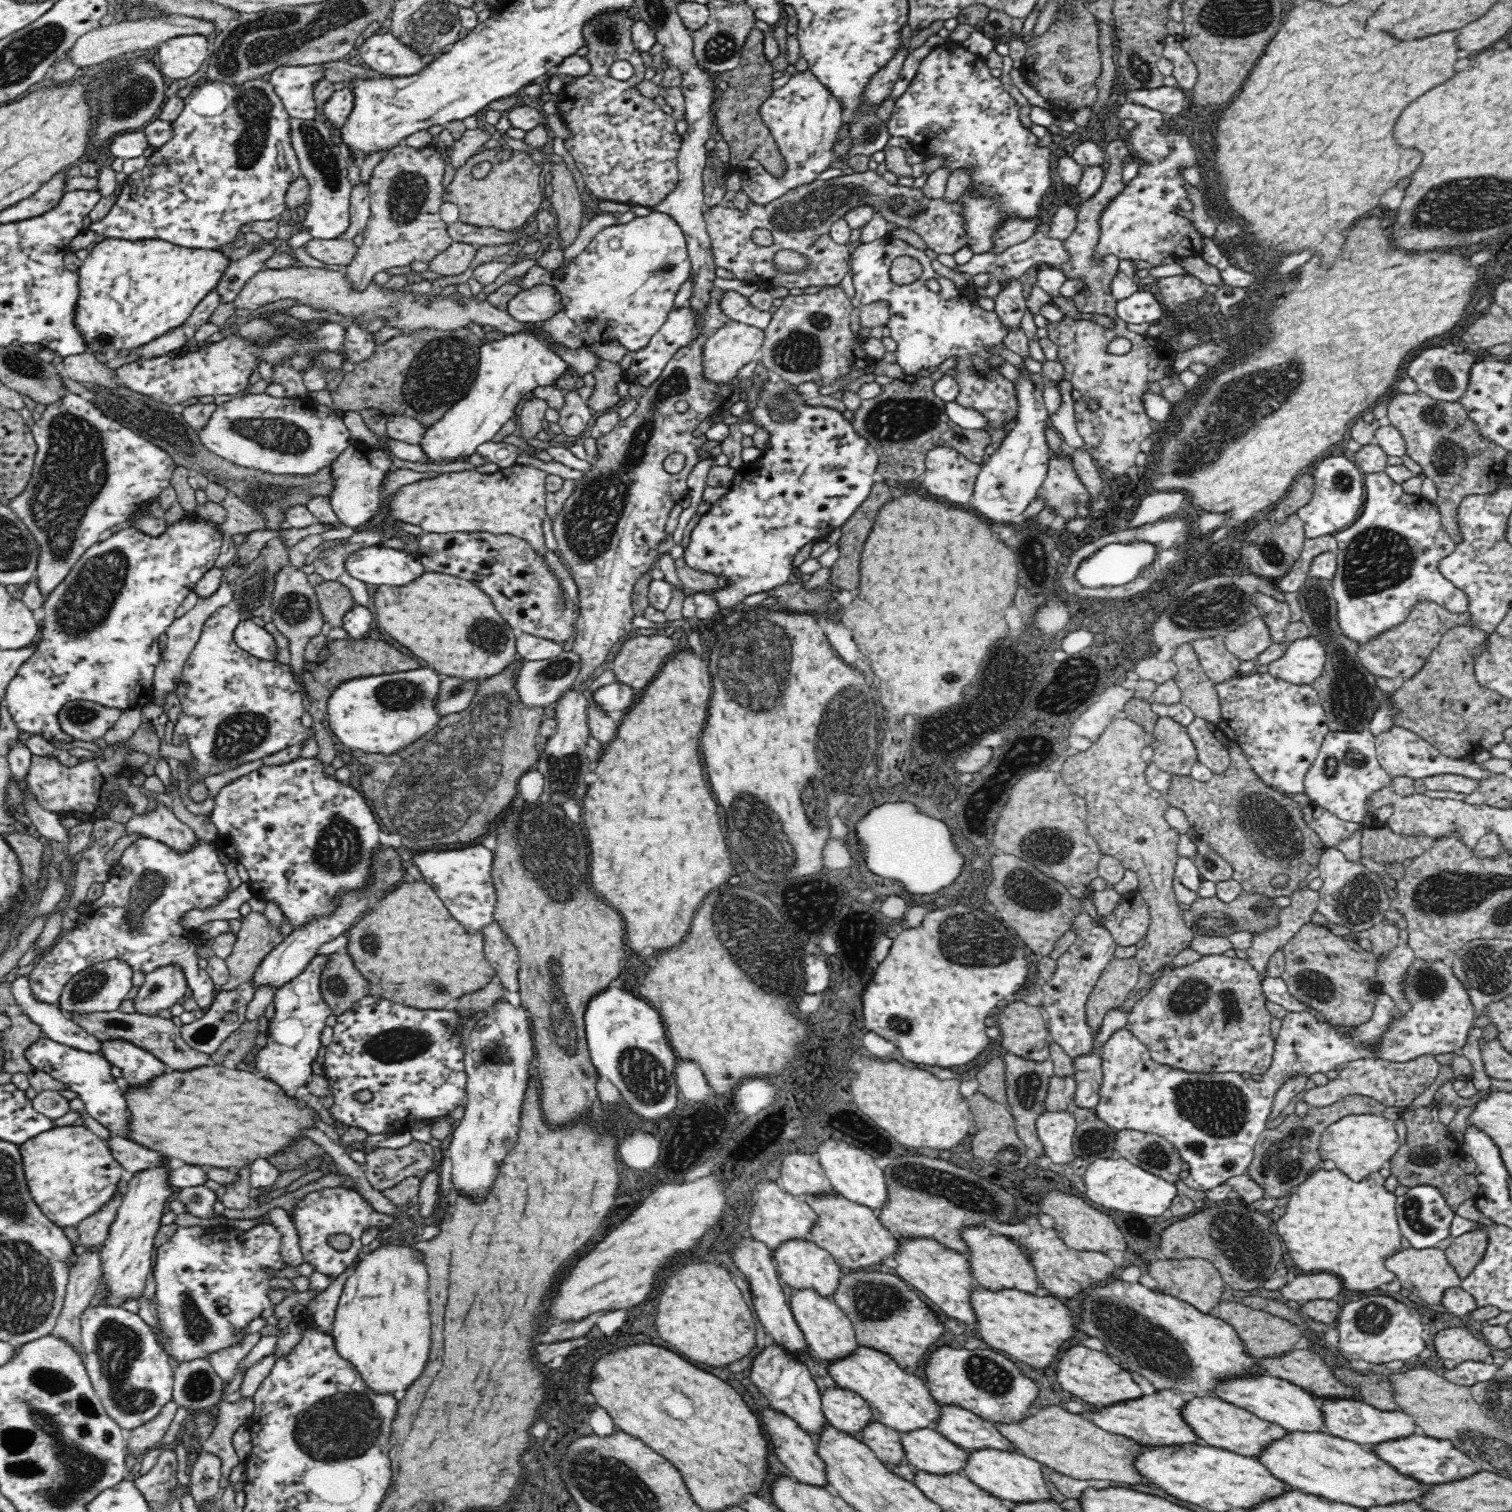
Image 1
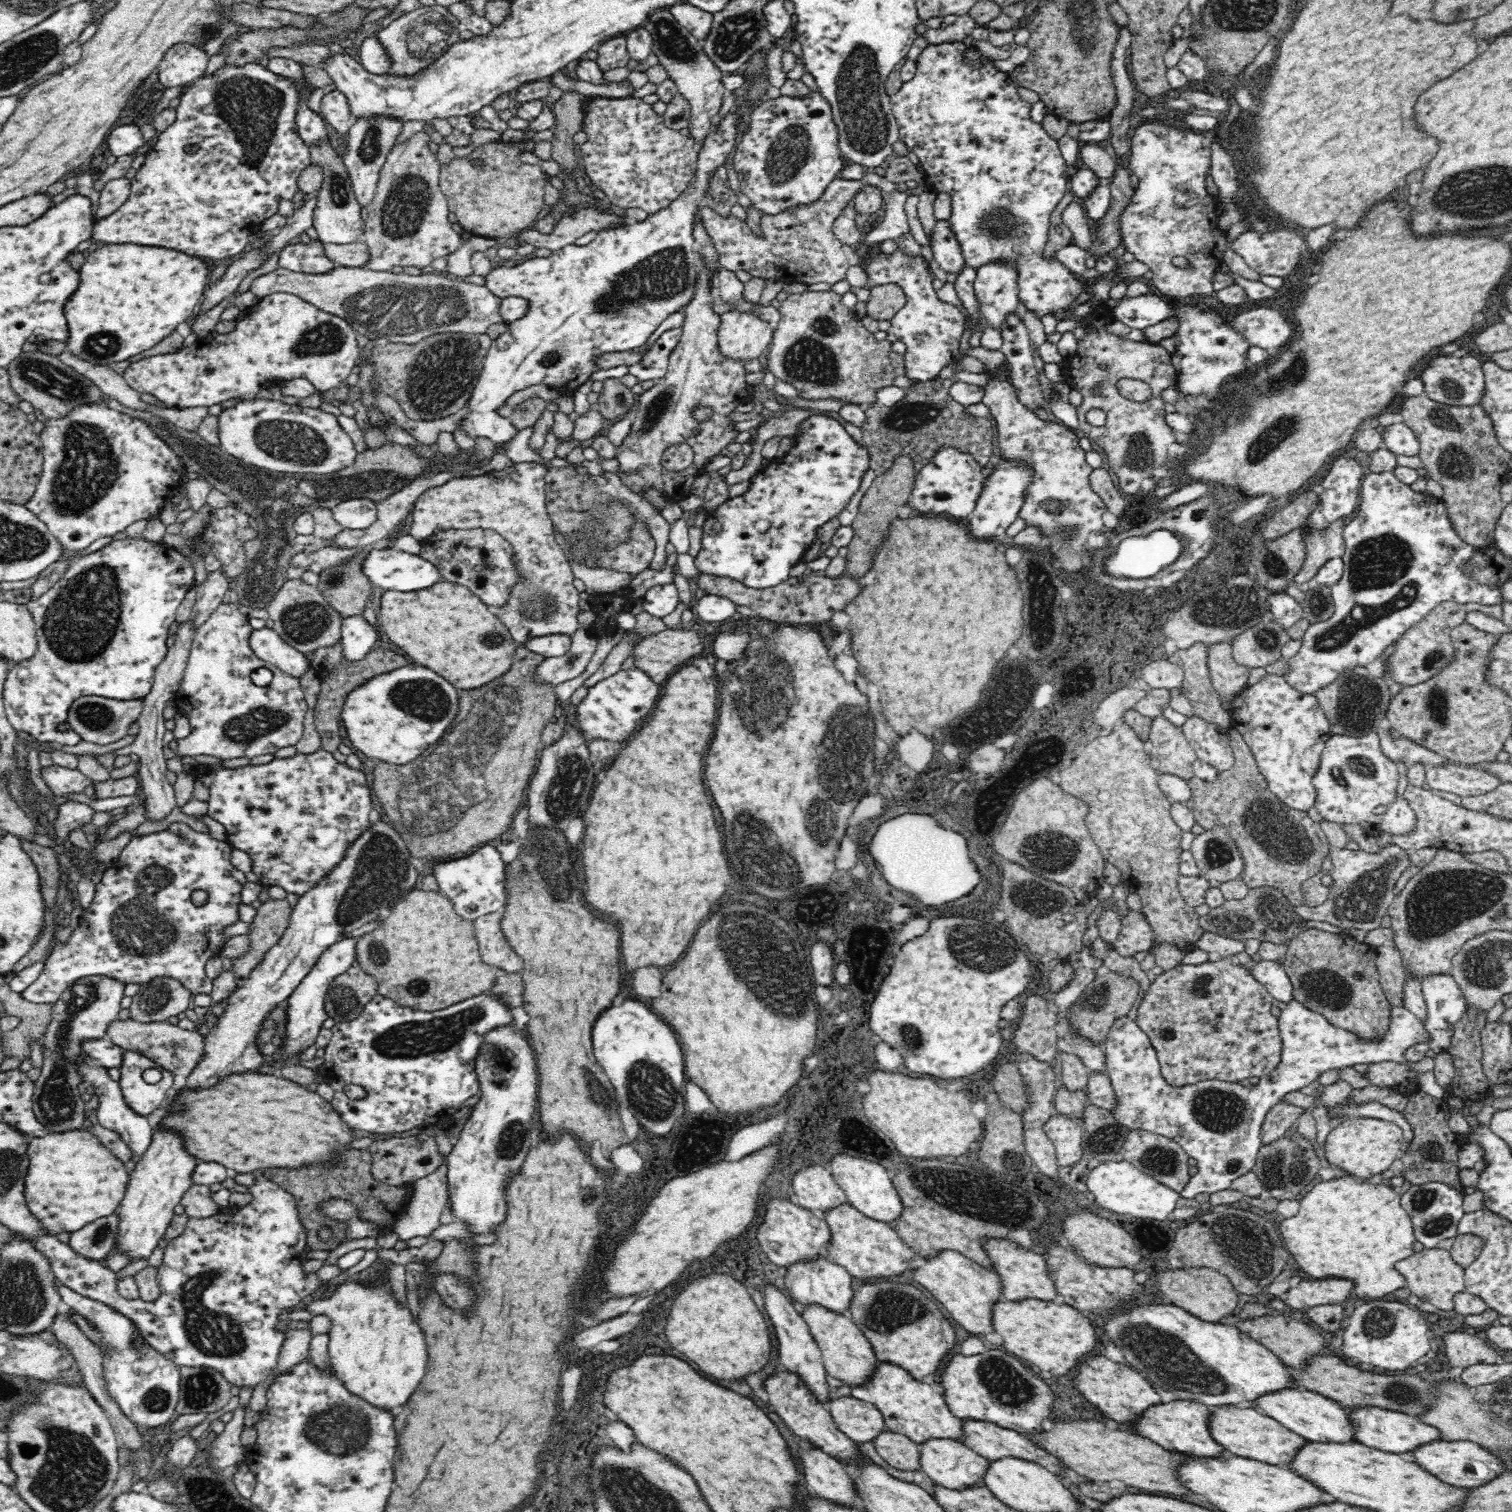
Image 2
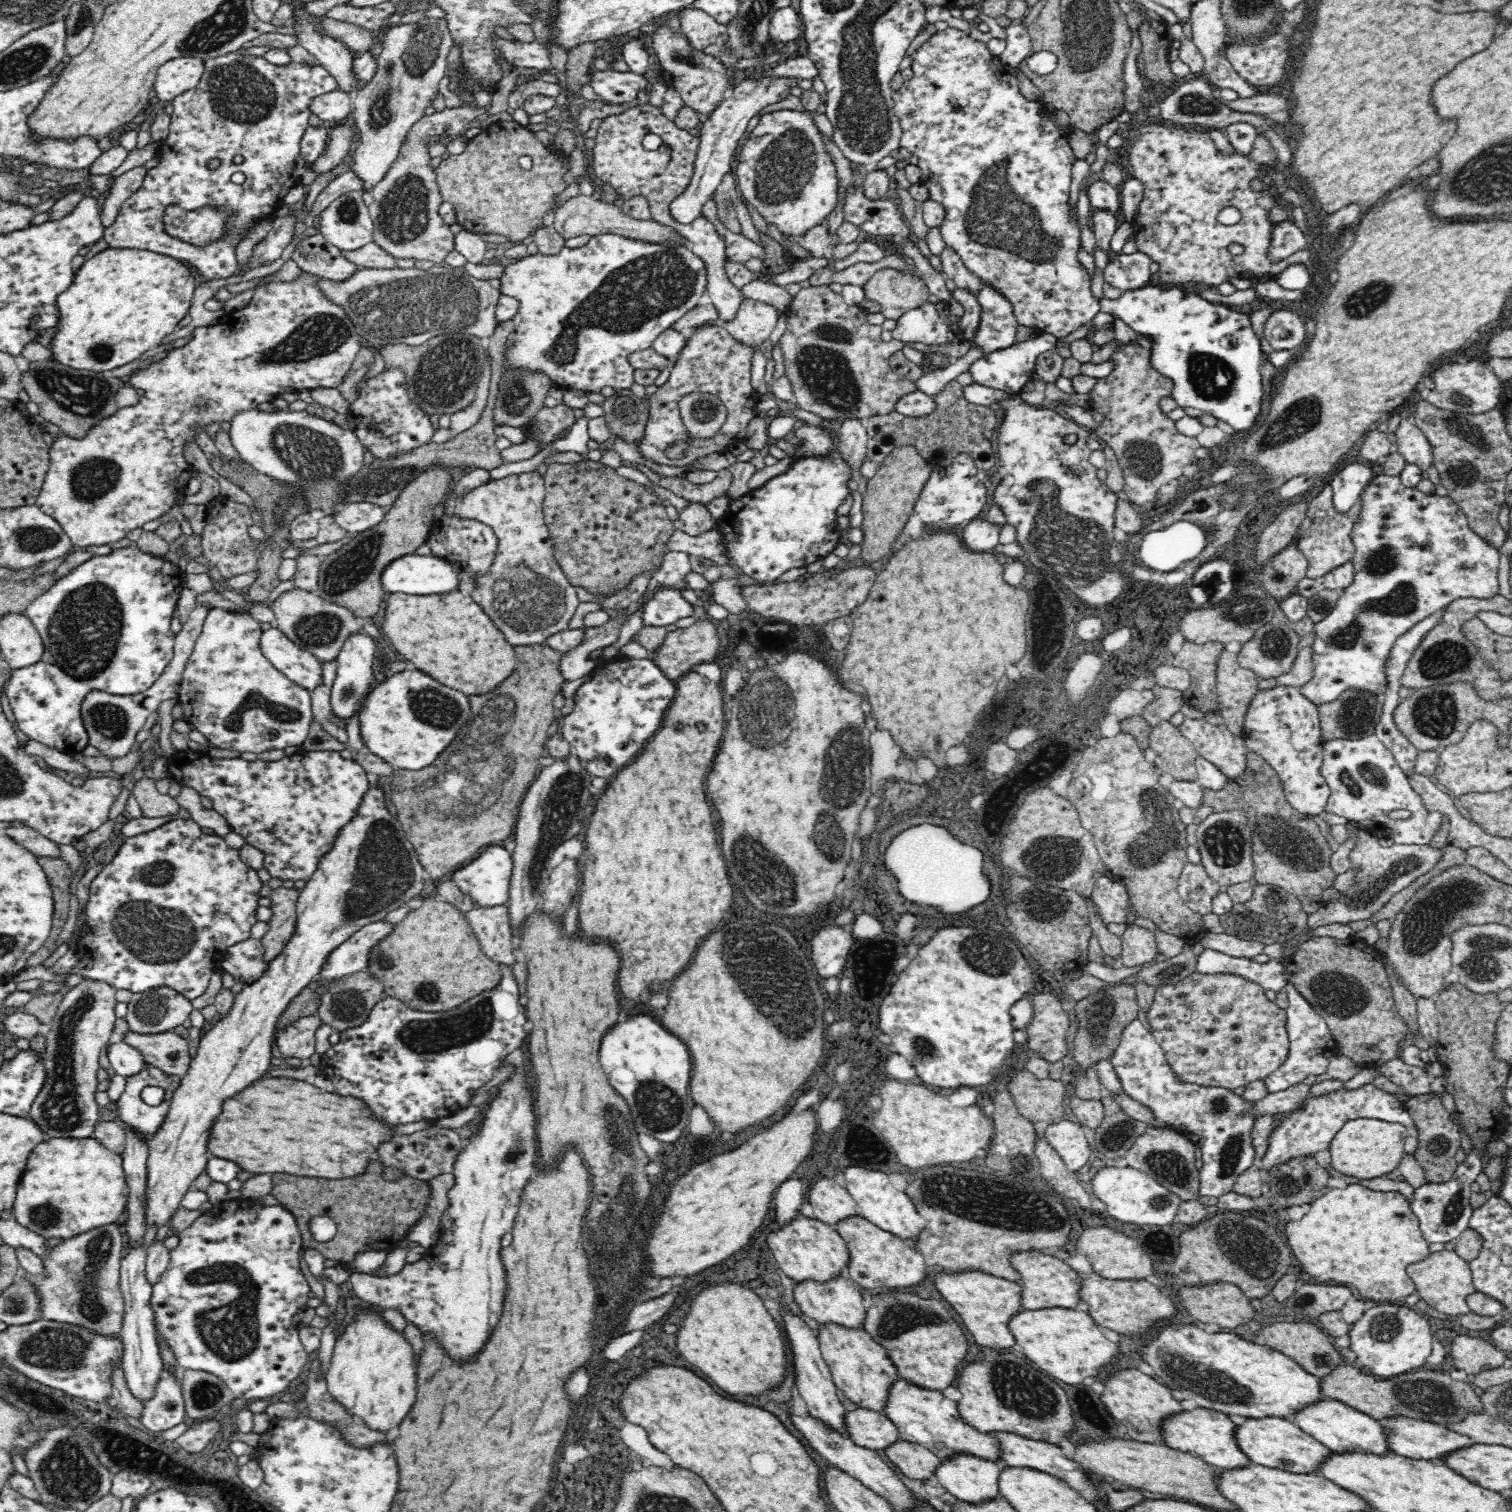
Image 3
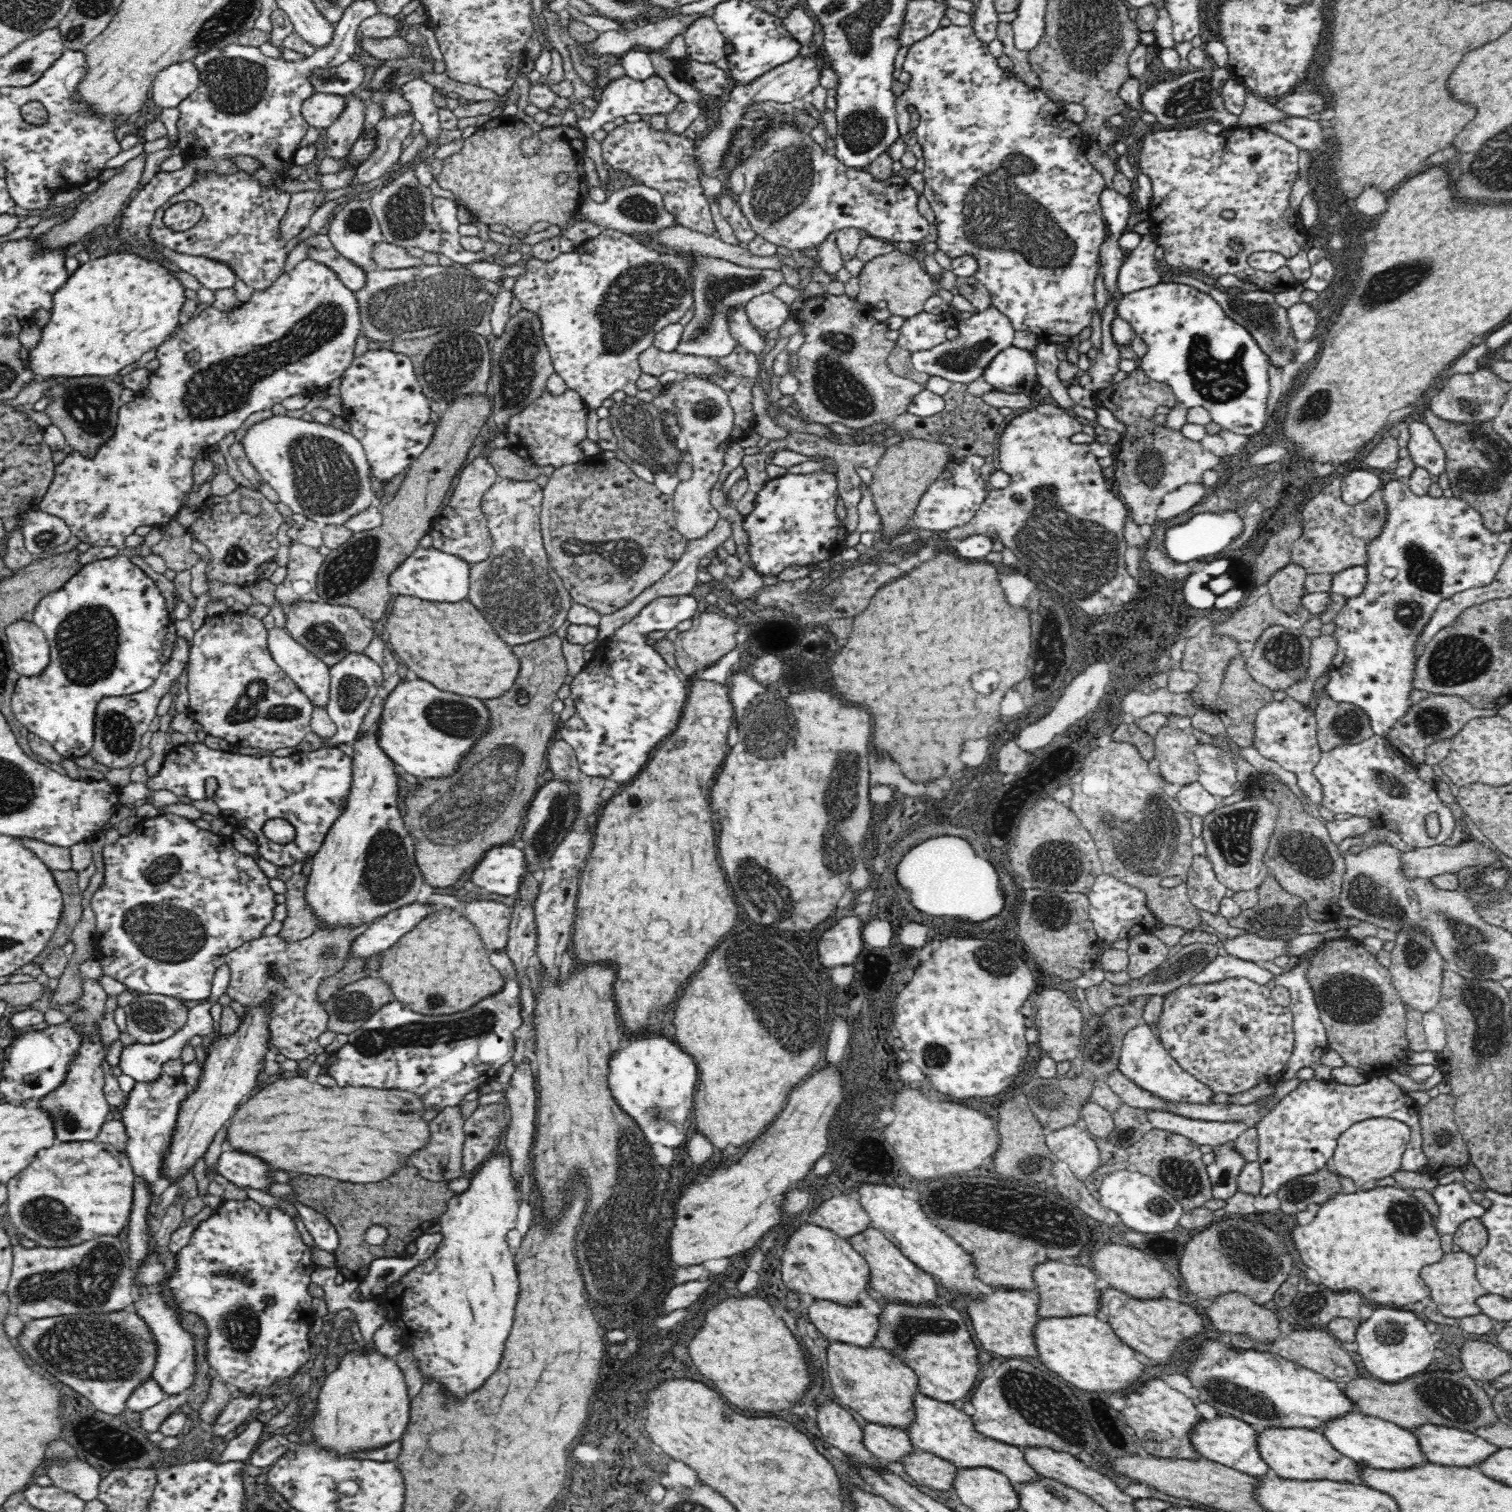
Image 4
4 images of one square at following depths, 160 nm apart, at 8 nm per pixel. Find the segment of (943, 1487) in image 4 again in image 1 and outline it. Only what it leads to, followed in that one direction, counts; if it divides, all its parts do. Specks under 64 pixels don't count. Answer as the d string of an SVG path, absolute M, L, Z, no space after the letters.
M872 1422L862 1432L862 1442L876 1453L877 1458L889 1467L907 1460L900 1433L878 1422Z

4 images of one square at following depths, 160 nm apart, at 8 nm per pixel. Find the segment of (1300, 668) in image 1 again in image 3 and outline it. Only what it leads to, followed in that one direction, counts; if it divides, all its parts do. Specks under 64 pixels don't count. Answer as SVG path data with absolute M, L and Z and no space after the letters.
M1378 475L1372 479L1371 484L1368 484L1367 490L1361 497L1361 520L1355 527L1352 534L1352 542L1356 547L1356 555L1353 559L1354 564L1354 584L1343 589L1340 593L1340 598L1336 601L1336 606L1330 611L1330 614L1316 623L1314 631L1316 638L1314 638L1314 663L1316 663L1316 670L1314 670L1314 678L1304 684L1299 691L1307 698L1314 706L1322 706L1328 702L1334 702L1338 696L1342 696L1344 692L1352 690L1355 692L1367 692L1372 696L1380 696L1384 700L1384 692L1388 688L1388 660L1392 654L1392 648L1395 647L1396 642L1405 636L1414 626L1421 620L1428 618L1433 612L1450 604L1454 600L1464 597L1488 598L1498 594L1498 572L1500 566L1500 548L1496 547L1493 542L1489 542L1487 538L1479 536L1471 529L1467 513L1450 497L1437 496L1435 494L1422 494L1416 488L1406 488L1402 484L1400 476Z

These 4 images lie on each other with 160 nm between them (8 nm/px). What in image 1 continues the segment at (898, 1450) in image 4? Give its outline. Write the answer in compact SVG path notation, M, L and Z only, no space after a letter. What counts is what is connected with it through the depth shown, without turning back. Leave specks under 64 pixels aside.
M829 1387L821 1394L822 1411L829 1424L848 1435L862 1434L872 1423L872 1407L862 1396L840 1388Z

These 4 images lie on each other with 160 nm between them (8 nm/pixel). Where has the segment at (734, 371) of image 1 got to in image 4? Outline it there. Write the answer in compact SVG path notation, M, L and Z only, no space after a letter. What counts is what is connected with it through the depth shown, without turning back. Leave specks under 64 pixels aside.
M773 292L752 298L752 301L746 304L745 310L747 316L750 317L750 321L754 323L754 327L764 334L774 330L775 328L780 328L780 326L790 318L791 313L789 304L784 302L782 299L777 298Z

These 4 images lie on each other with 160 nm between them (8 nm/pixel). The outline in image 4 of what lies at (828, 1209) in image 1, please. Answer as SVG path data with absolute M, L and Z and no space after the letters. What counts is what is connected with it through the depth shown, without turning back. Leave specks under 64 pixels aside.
M868 1228L862 1234L848 1238L848 1241L868 1261L870 1273L872 1273L870 1287L878 1293L884 1294L892 1300L900 1300L909 1306L922 1306L926 1302L938 1300L938 1286L936 1286L934 1279L912 1264L882 1232Z

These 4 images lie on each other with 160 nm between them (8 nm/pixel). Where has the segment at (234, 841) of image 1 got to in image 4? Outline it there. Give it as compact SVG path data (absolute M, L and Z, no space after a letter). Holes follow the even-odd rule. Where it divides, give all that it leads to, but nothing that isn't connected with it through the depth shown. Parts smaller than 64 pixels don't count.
M199 741L172 748L165 756L160 772L148 776L146 783L152 792L168 790L178 797L191 798L191 801L212 798L230 825L254 832L258 851L264 859L284 867L300 860L307 861L320 848L348 796L351 772L351 757L337 747L278 757L217 751ZM210 776L216 778L218 784L212 796L206 794L204 785ZM276 818L287 820L296 827L296 840L292 844L276 844L264 834L264 824Z

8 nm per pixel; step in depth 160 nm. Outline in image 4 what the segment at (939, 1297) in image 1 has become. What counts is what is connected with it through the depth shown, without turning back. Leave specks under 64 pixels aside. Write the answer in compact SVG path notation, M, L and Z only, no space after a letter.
M993 1290L992 1294L986 1296L982 1300L966 1300L966 1308L973 1327L976 1329L976 1335L981 1341L985 1352L994 1352L995 1357L1002 1357L1006 1359L1014 1358L1034 1358L1039 1359L1040 1351L1036 1345L1036 1326L1041 1320L1038 1314L1040 1310L1040 1296L1037 1292L1025 1292L1022 1290Z

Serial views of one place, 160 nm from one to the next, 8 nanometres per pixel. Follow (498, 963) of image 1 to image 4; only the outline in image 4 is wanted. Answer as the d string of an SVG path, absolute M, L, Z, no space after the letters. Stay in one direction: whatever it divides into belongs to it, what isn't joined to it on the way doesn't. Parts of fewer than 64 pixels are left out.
M473 900L464 910L488 950L504 949L510 932L513 907L498 900Z

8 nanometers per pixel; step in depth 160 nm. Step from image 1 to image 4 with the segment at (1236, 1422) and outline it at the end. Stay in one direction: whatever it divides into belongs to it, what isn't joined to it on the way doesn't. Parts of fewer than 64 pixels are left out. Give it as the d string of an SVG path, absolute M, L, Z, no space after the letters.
M1306 1428L1260 1430L1259 1452L1263 1456L1263 1460L1270 1466L1272 1474L1280 1479L1302 1481L1302 1483L1326 1480L1351 1484L1365 1482L1363 1480L1365 1468L1336 1450L1335 1446L1328 1441L1328 1437L1320 1431Z

